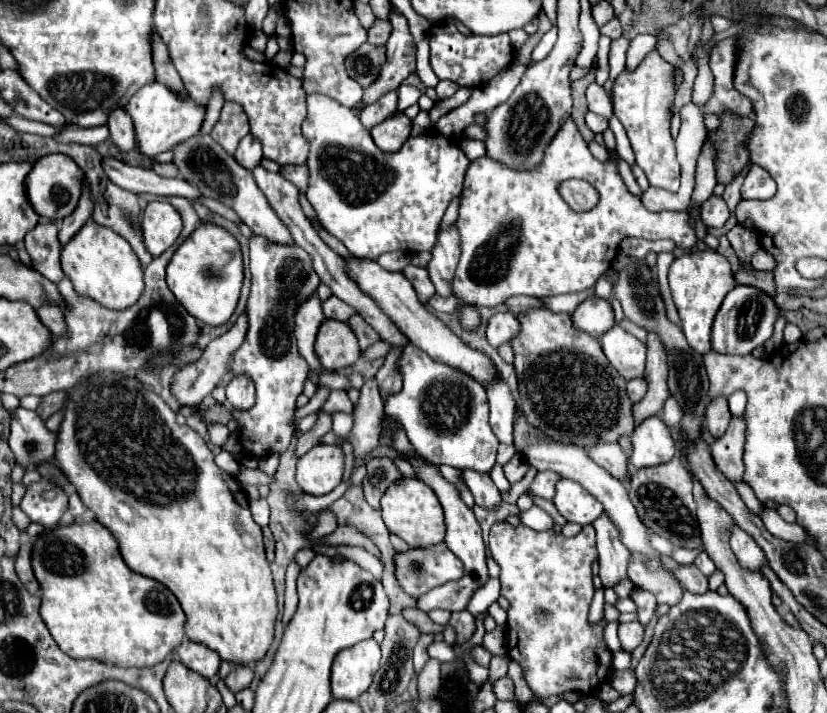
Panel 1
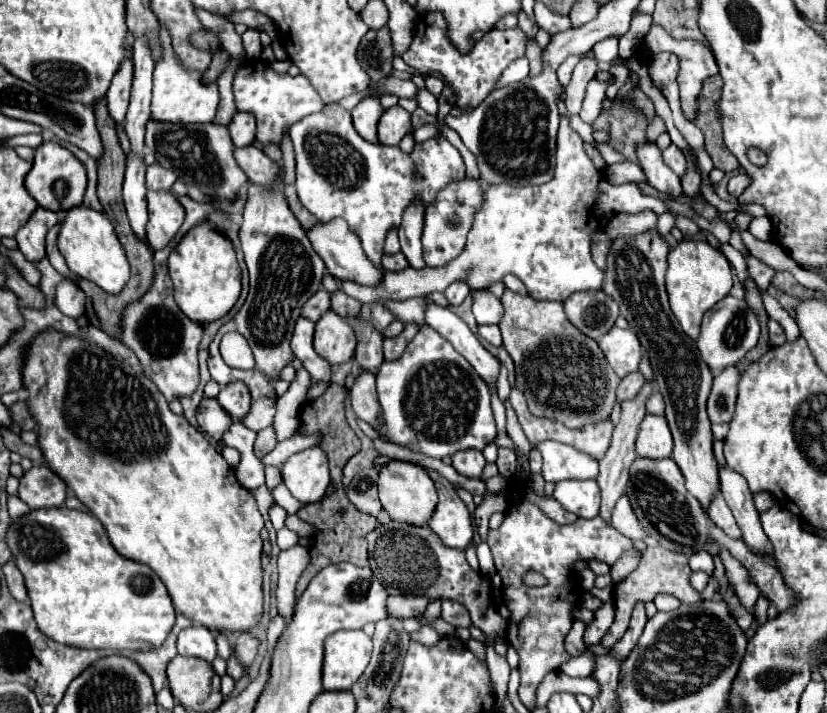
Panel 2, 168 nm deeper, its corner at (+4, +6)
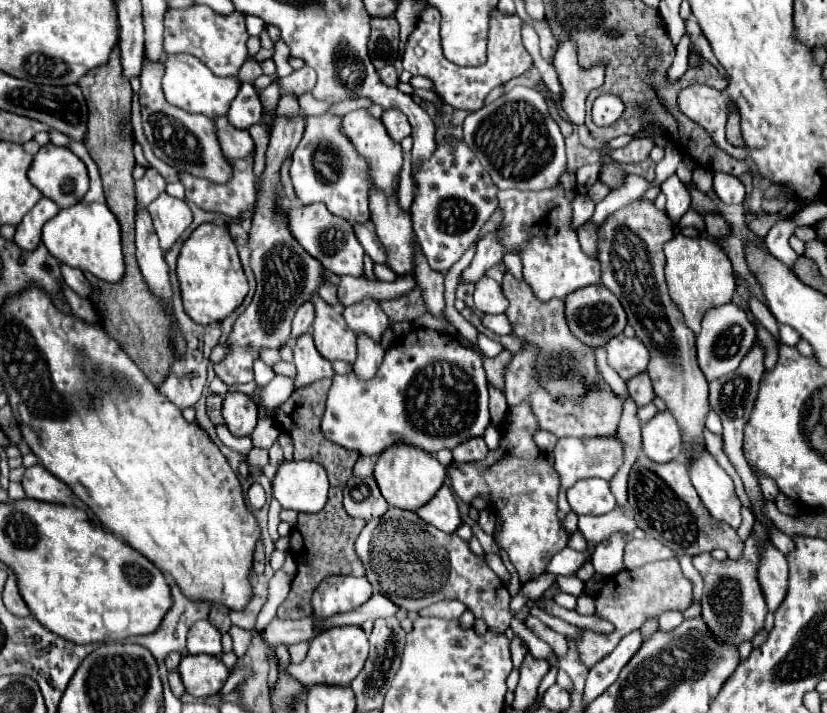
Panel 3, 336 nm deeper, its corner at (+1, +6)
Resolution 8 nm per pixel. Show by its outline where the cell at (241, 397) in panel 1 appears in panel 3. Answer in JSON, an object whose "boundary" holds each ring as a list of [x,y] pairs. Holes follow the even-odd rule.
{"boundary":[[[231,392],[223,402],[223,418],[233,436],[251,436],[257,426],[257,404],[247,394]]]}

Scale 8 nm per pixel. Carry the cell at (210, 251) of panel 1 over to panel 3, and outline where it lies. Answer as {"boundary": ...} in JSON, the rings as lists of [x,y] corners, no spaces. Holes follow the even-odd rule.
{"boundary":[[[217,224],[197,226],[193,234],[183,242],[177,262],[177,276],[181,284],[185,312],[197,324],[213,324],[225,320],[249,292],[235,242],[229,236],[227,228]]]}

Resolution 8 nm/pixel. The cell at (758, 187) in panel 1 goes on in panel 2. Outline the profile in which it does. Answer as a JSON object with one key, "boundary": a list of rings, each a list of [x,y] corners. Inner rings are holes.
{"boundary":[[[742,172],[742,174],[736,174],[734,178],[730,178],[730,182],[728,182],[728,192],[732,194],[732,196],[740,196],[748,186],[750,186],[750,176],[746,174],[746,172]]]}

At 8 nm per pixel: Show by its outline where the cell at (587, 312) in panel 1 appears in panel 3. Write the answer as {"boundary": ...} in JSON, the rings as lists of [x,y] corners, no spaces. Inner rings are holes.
{"boundary":[[[603,284],[585,286],[581,290],[571,292],[565,298],[565,318],[567,318],[571,334],[575,338],[579,338],[585,346],[591,346],[591,348],[605,346],[613,336],[623,334],[623,330],[627,326],[627,316],[625,316],[621,302]]]}

